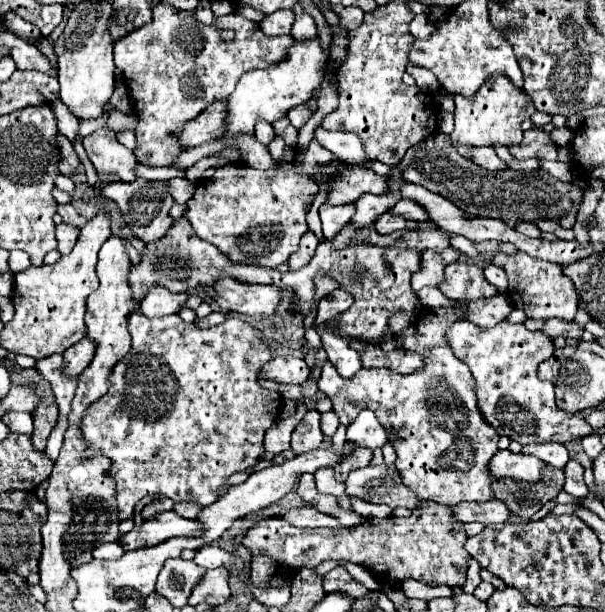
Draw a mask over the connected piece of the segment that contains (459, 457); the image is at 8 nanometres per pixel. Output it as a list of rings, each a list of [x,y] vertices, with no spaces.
[[[497,293],[495,297],[481,299],[481,301],[453,301],[449,307],[443,309],[427,309],[419,305],[417,309],[417,319],[401,331],[401,345],[415,345],[415,351],[425,357],[425,367],[419,369],[417,373],[411,375],[399,375],[389,369],[361,369],[357,377],[343,379],[337,369],[325,361],[323,373],[319,377],[319,391],[323,391],[331,403],[333,411],[337,413],[341,425],[351,425],[357,417],[359,411],[371,409],[383,429],[389,435],[389,443],[397,451],[397,461],[395,467],[401,473],[403,483],[417,493],[417,497],[423,497],[427,501],[437,501],[441,505],[457,505],[461,501],[489,501],[491,499],[491,483],[493,477],[489,473],[489,461],[493,453],[497,453],[497,441],[499,435],[497,431],[481,417],[481,411],[477,409],[477,397],[475,397],[475,385],[473,385],[473,375],[469,369],[455,359],[453,351],[449,349],[447,343],[447,329],[459,319],[469,319],[473,325],[481,329],[489,329],[497,325],[499,321],[505,321],[507,315],[513,311],[513,305],[507,297],[507,293]]]

